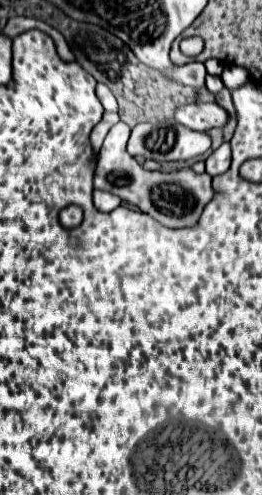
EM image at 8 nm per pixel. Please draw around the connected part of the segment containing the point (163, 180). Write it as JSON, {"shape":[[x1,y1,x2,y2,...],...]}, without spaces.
{"shape":[[122,121,108,131,94,171,94,189,118,195,122,201,136,205,142,213,150,215,164,227,192,227,198,221,206,203,212,201,214,197,212,177,208,173,196,175,192,169,180,169,174,173,146,171,138,165,138,161,132,155,128,155,126,151,128,137,130,127]]}

